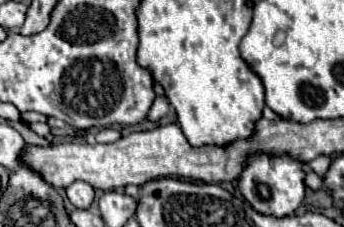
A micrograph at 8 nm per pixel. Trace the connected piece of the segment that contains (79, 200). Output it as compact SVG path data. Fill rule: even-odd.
M75 181L75 183L71 183L67 187L67 197L77 209L89 209L93 199L95 199L95 191L93 191L93 187L89 183Z

